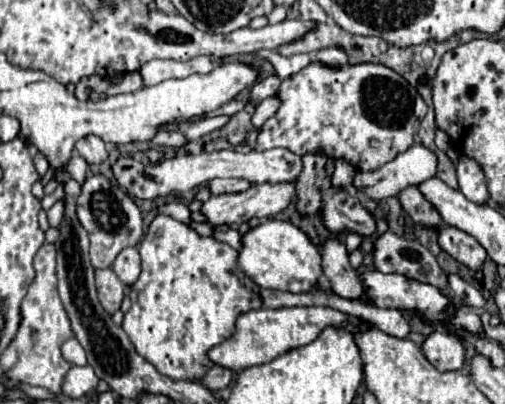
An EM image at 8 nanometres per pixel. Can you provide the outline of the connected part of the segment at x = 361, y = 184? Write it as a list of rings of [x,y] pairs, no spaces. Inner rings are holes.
[[[415,142],[409,150],[399,154],[395,160],[387,162],[375,172],[357,172],[355,188],[373,200],[397,196],[405,186],[421,184],[433,178],[437,172],[437,156]]]

